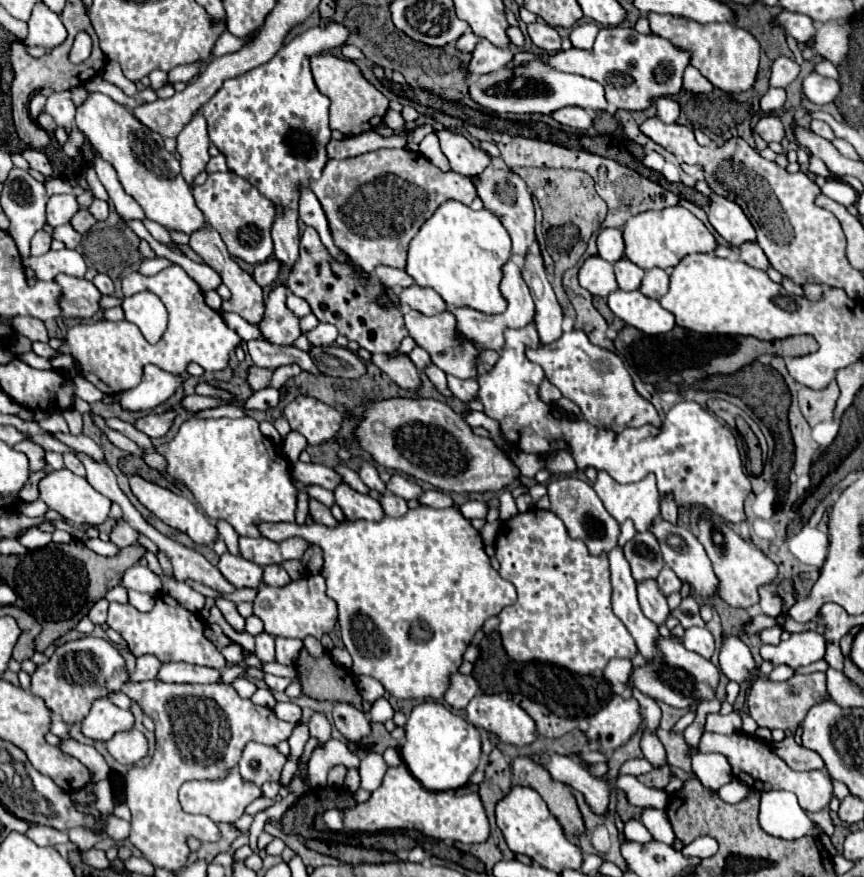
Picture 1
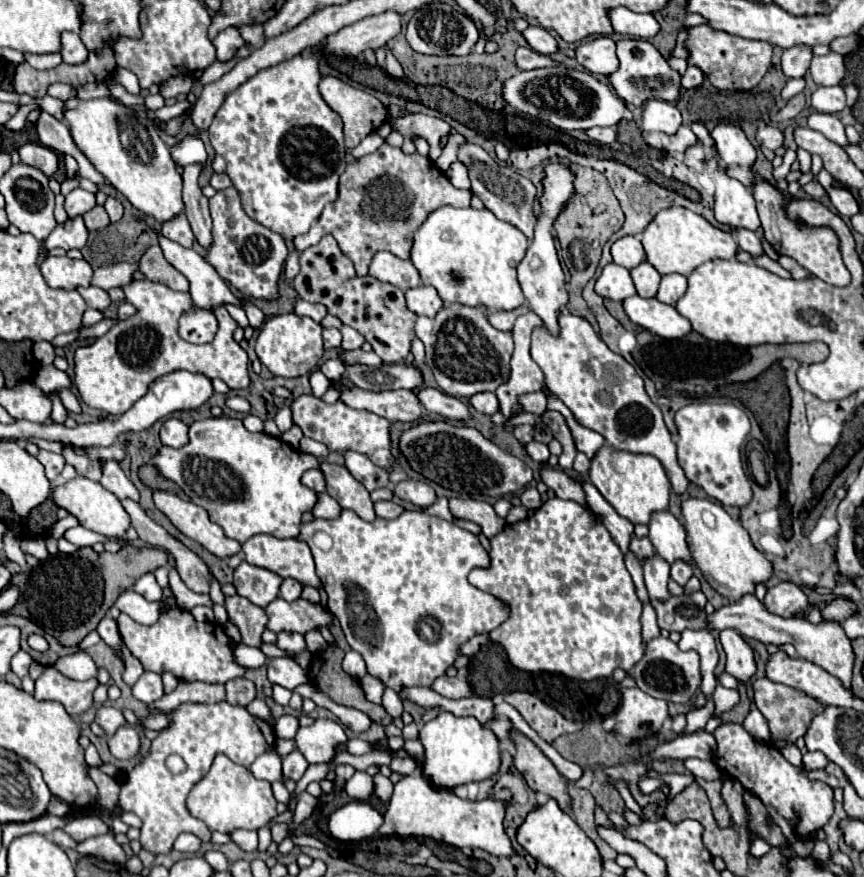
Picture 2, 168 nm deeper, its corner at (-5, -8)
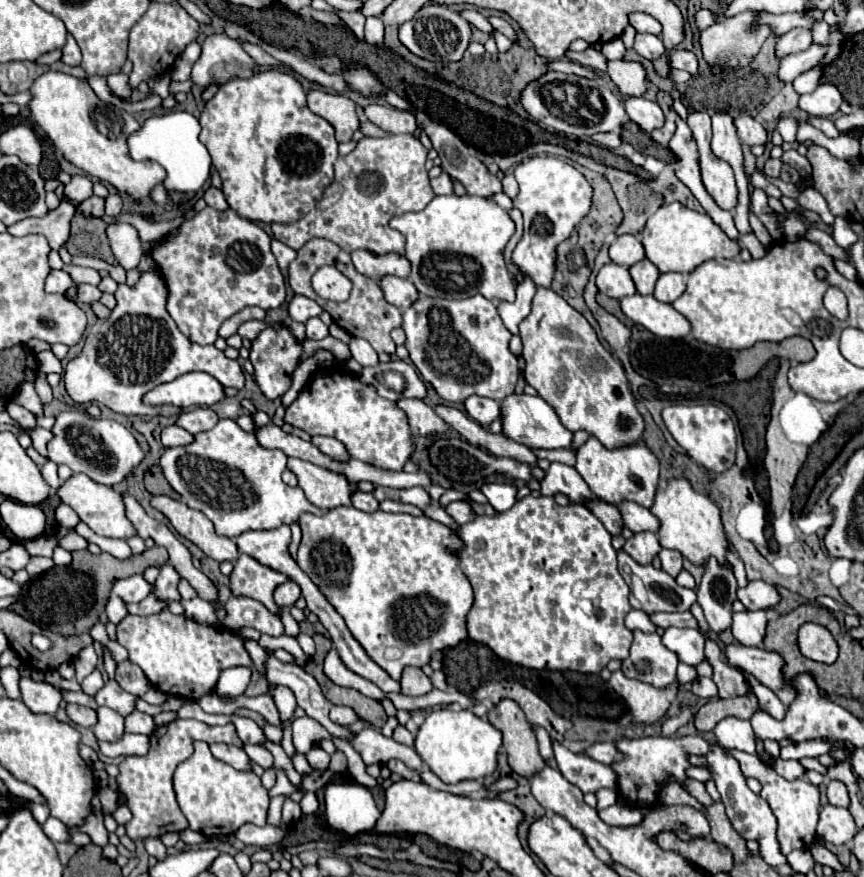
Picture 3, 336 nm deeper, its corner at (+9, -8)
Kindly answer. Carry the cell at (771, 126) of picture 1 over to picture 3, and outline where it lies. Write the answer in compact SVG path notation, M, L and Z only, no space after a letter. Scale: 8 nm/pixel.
M741 114L735 118L735 128L737 128L737 136L741 138L741 142L745 142L747 146L755 146L755 144L765 144L767 142L767 132L761 126L761 122L757 122L753 116L749 114Z

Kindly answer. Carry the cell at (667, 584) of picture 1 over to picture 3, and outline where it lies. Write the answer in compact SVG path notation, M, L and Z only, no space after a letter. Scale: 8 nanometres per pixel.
M661 550L659 552L659 558L661 558L661 562L663 562L663 570L667 572L667 574L671 574L673 578L681 572L681 560L683 560L683 556L677 552L677 550Z

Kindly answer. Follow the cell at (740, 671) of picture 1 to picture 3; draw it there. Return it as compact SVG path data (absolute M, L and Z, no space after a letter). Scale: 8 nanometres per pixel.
M713 556L705 562L701 584L697 586L697 604L703 608L705 620L713 632L723 632L731 626L731 606L735 596L737 580L729 564L719 564Z

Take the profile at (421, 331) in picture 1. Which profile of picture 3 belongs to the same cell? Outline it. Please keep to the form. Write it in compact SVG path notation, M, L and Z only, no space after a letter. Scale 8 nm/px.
M477 294L465 300L419 296L403 312L403 330L413 364L443 400L463 402L477 394L501 402L515 390L519 378L517 358L509 350L509 330L501 324L491 300Z

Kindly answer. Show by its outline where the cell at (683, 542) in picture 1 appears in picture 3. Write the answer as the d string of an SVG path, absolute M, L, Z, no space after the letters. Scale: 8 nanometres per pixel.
M623 500L621 504L617 504L617 510L621 512L623 524L631 530L631 532L657 532L659 528L659 520L643 506L639 506L637 502L631 500Z

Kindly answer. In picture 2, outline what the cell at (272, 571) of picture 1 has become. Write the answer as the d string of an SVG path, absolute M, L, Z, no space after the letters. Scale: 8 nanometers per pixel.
M285 578L281 588L279 588L279 596L285 598L287 602L297 600L301 596L301 584L297 580L293 580L293 578Z

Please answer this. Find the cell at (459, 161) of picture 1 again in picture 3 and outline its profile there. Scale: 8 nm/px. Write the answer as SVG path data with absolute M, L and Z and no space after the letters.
M443 172L439 178L431 180L431 188L433 188L435 194L451 194L453 192L453 182L451 182L449 174Z

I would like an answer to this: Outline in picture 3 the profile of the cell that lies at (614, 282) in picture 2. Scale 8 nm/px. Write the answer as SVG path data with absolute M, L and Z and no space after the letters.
M613 262L605 264L599 270L599 274L597 274L597 288L603 294L607 294L609 298L617 298L617 300L637 292L637 288L633 284L633 278L629 276L629 268L613 264Z

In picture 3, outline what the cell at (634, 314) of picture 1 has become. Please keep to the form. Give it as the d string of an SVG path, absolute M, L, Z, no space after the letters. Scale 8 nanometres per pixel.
M625 296L621 300L621 310L635 324L645 326L649 332L661 338L685 338L691 332L689 320L679 314L671 304L659 302L655 296Z

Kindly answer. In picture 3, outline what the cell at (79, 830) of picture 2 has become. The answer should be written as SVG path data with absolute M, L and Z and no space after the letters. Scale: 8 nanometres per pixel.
M93 812L87 820L91 820L87 824L87 832L91 834L91 840L99 846L105 846L107 844L107 830L103 826L103 814L101 812Z

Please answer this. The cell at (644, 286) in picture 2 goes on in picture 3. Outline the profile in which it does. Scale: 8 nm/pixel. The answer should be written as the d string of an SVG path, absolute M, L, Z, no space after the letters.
M641 260L629 268L633 282L637 286L639 294L651 294L655 288L655 282L659 278L659 270L651 260Z

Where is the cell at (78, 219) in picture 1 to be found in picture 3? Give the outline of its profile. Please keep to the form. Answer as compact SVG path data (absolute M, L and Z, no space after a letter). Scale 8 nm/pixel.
M91 196L89 200L81 202L79 210L83 212L83 216L95 216L95 218L101 218L101 216L105 214L105 198Z

